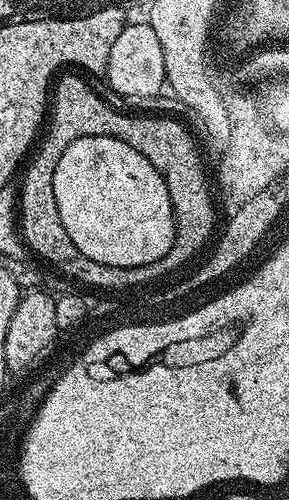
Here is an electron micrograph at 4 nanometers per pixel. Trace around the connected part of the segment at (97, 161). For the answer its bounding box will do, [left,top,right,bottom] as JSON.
[55,136,175,268]

